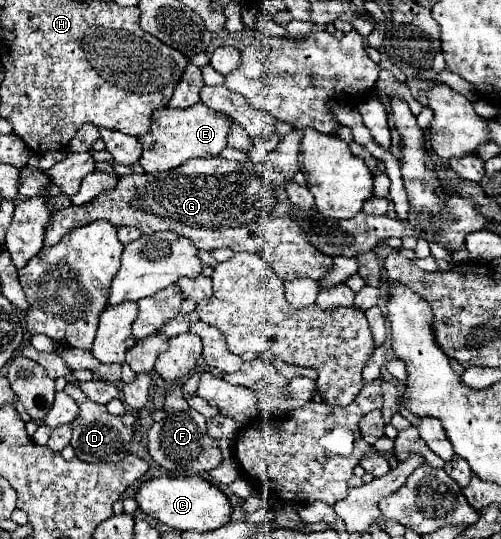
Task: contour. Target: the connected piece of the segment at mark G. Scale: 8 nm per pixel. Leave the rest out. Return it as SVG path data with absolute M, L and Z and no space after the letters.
M300 130L286 134L276 146L286 150L270 152L262 164L250 160L240 164L224 158L196 158L168 172L120 176L116 188L102 192L96 200L56 210L44 242L46 246L54 246L66 232L78 226L108 220L114 228L134 226L142 234L172 230L190 238L200 250L230 248L234 252L258 254L282 282L296 278L320 280L330 270L332 256L316 250L304 230L292 220L292 202L284 190L286 180L292 180L294 172L298 172L298 158L284 156L298 156L300 138Z

